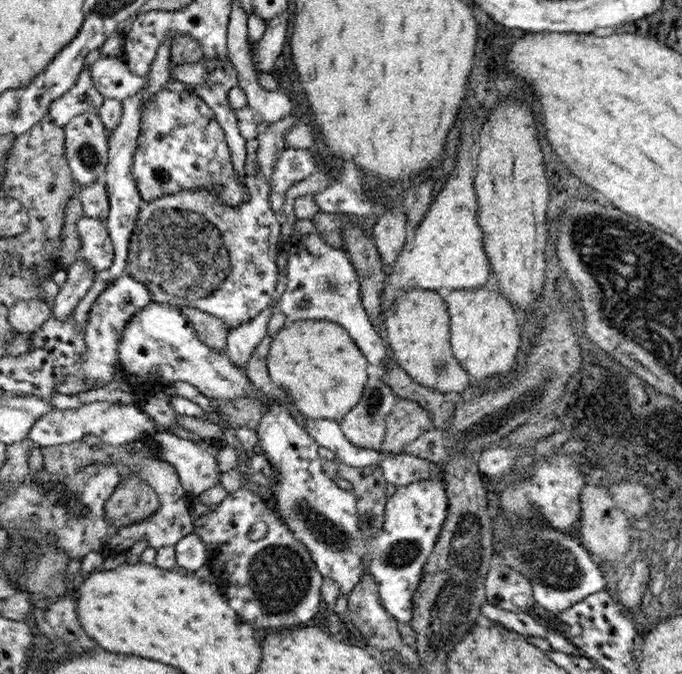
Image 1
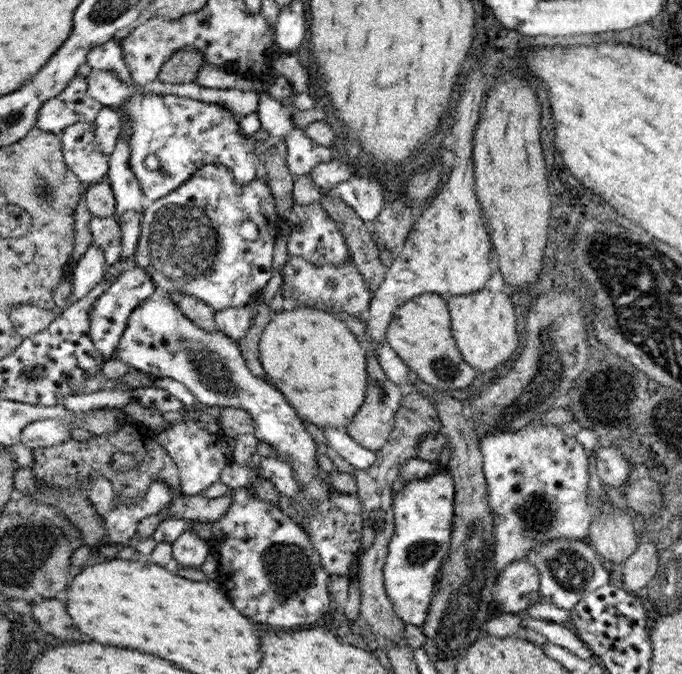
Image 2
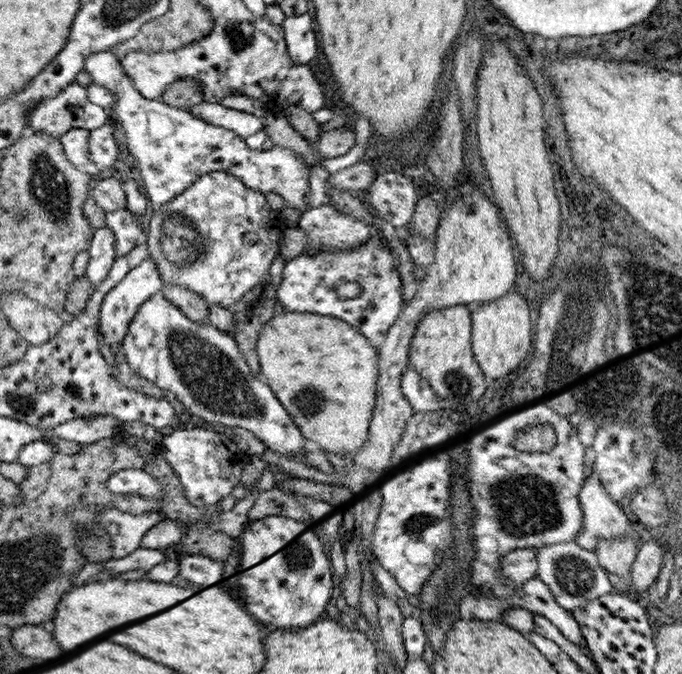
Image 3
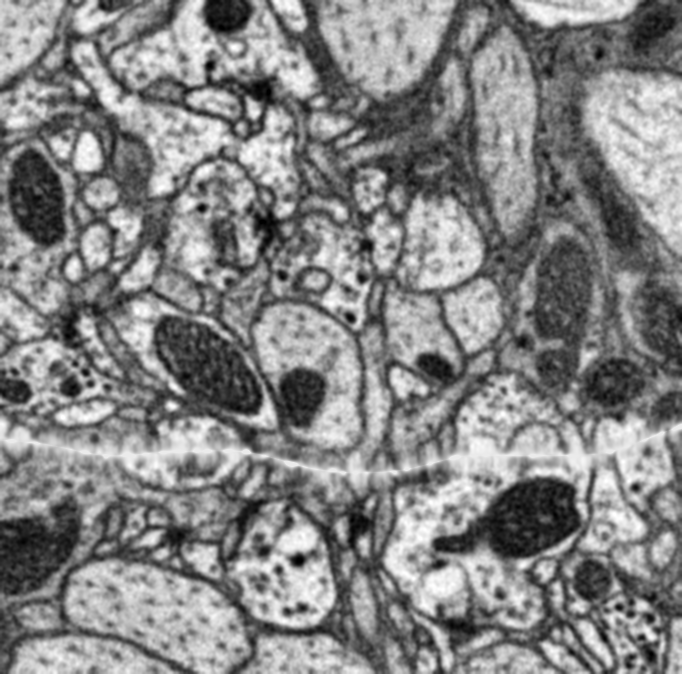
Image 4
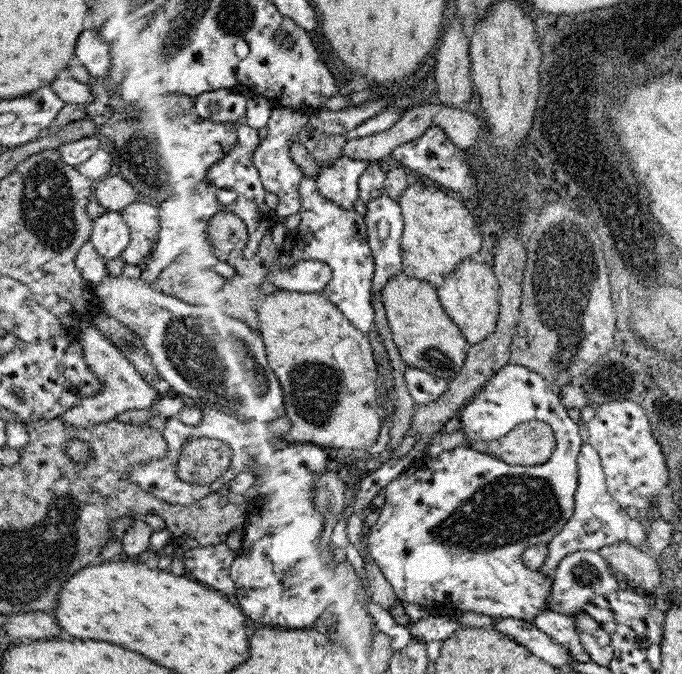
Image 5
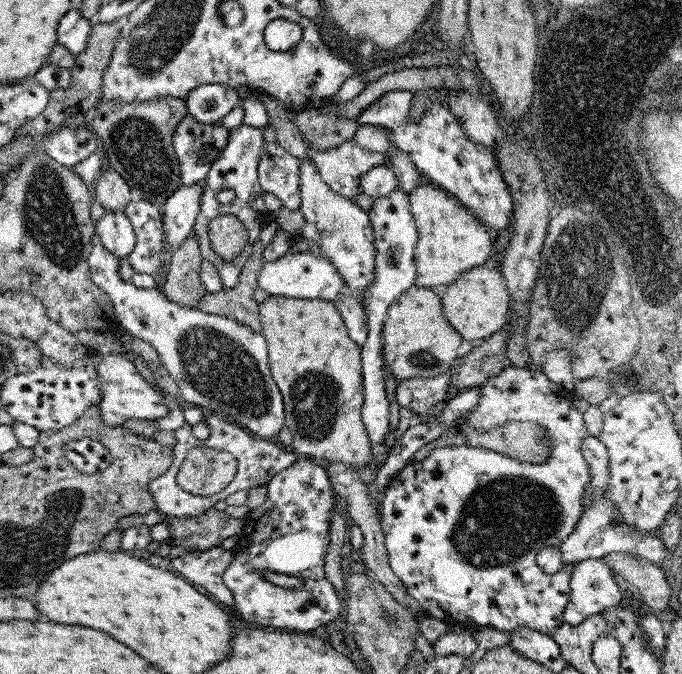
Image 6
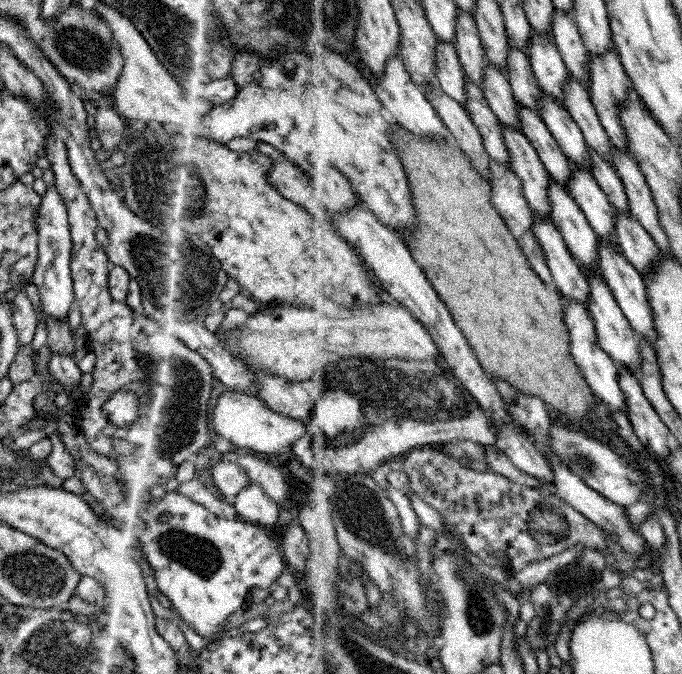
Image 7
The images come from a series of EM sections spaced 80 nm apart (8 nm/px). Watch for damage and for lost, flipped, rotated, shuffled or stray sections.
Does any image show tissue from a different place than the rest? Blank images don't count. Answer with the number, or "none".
7

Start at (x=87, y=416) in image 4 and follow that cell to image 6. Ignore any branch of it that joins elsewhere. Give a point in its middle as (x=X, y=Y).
(x=129, y=396)

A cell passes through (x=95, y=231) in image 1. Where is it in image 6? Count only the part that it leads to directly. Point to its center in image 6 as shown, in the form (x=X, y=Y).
(x=149, y=252)

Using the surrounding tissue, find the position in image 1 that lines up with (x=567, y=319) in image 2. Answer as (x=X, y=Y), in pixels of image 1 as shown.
(x=569, y=316)

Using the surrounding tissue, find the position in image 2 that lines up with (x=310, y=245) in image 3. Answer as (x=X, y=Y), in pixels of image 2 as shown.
(x=300, y=237)

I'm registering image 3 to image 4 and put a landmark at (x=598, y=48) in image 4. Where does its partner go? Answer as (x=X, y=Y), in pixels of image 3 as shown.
(x=598, y=53)

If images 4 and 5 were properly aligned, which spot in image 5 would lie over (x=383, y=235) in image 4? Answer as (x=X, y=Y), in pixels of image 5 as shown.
(x=382, y=228)

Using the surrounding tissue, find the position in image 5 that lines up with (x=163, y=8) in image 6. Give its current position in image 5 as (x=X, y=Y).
(x=171, y=12)

